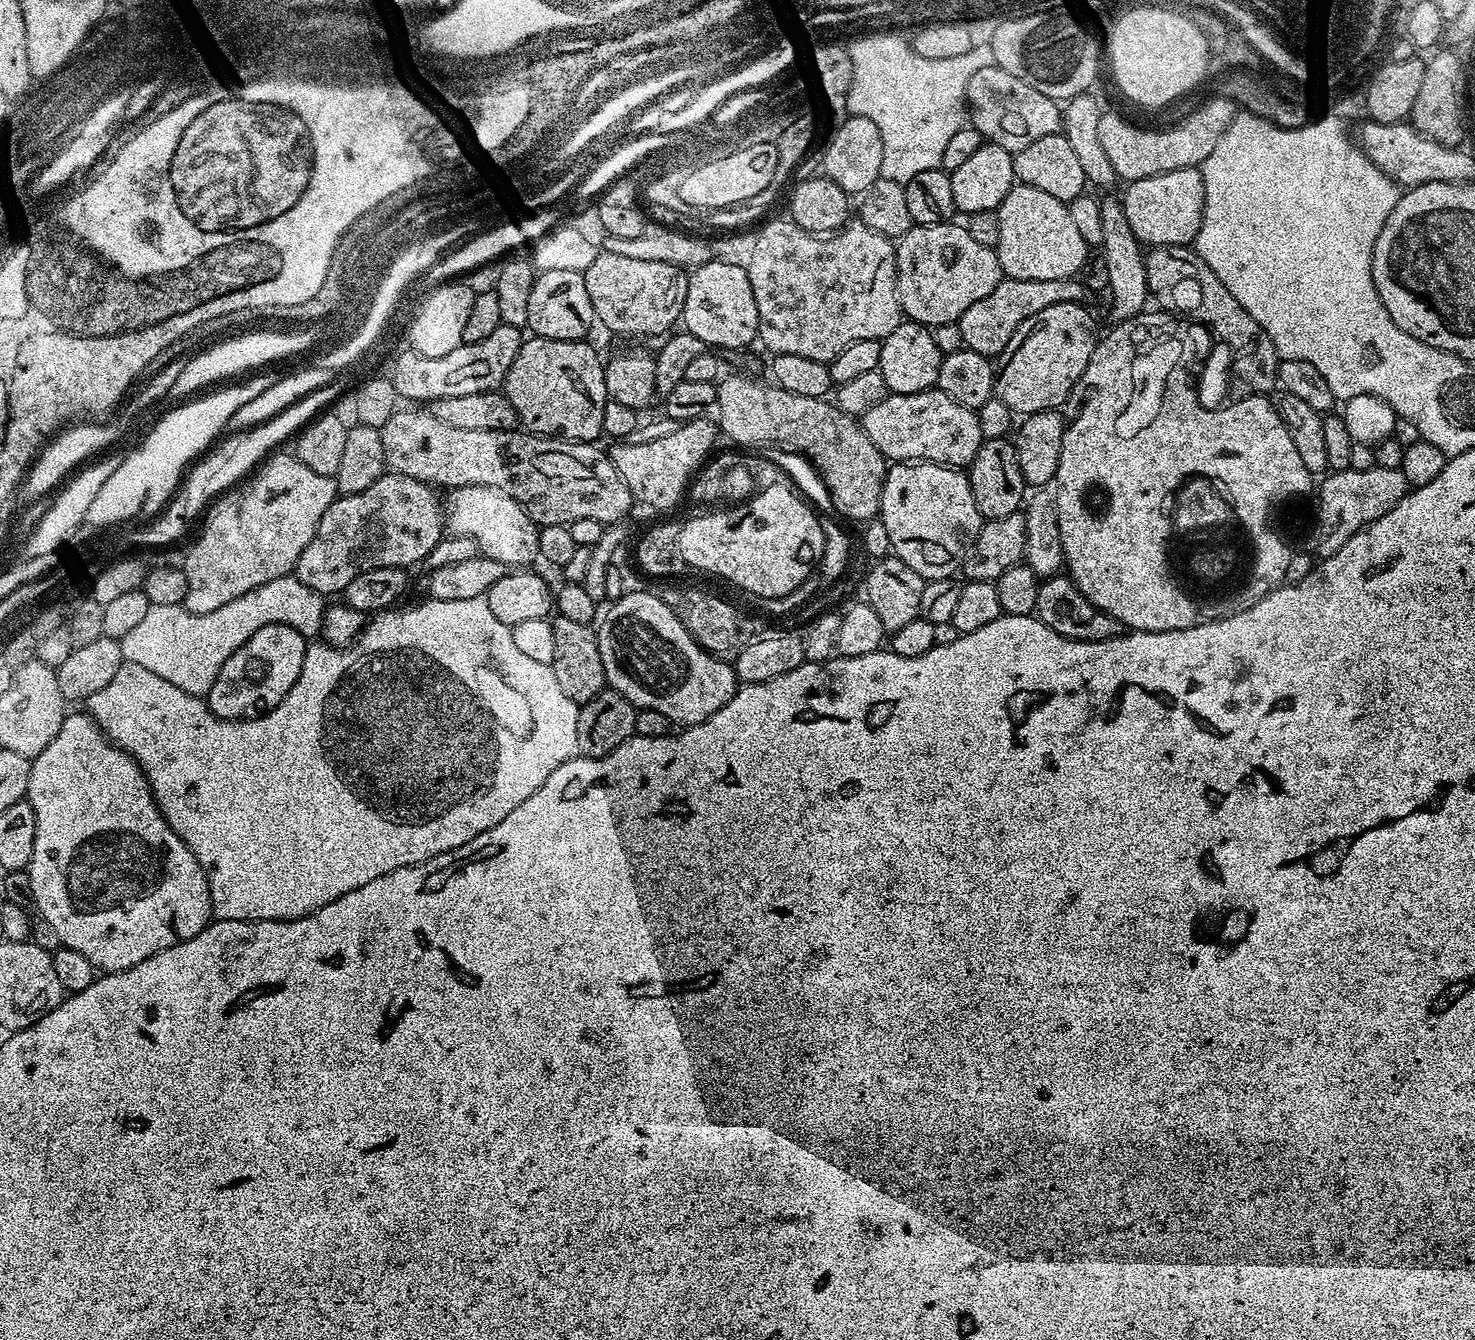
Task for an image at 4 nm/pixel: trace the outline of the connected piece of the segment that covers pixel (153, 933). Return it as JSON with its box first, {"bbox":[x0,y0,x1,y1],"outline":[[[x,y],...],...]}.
{"bbox":[26,711,213,974],"outline":[[[83,711],[80,712],[74,713],[73,716],[72,713],[65,715],[62,726],[58,734],[54,734],[50,746],[46,746],[46,750],[42,750],[42,754],[34,758],[26,797],[28,805],[34,810],[34,852],[26,870],[30,874],[32,904],[40,911],[37,912],[39,919],[45,920],[52,927],[63,947],[78,950],[78,954],[90,958],[96,969],[107,974],[121,972],[130,966],[138,966],[138,962],[146,962],[150,954],[158,954],[170,946],[181,944],[183,940],[194,938],[194,934],[201,932],[213,919],[212,903],[208,879],[198,858],[194,858],[190,846],[186,846],[186,842],[182,842],[182,838],[178,838],[178,834],[174,834],[174,830],[166,822],[166,818],[156,804],[156,799],[152,797],[152,791],[140,768],[140,763],[130,753],[116,747],[100,731],[91,716]]]}

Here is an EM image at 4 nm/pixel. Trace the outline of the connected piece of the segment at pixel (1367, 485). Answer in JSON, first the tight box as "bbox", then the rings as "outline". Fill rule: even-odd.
{"bbox":[1313,467,1410,558],"outline":[[[1374,467],[1368,470],[1354,470],[1347,468],[1341,472],[1329,471],[1319,481],[1316,496],[1316,507],[1314,514],[1320,517],[1320,524],[1316,526],[1313,548],[1316,551],[1313,557],[1323,558],[1342,550],[1358,530],[1373,524],[1382,514],[1394,510],[1398,502],[1410,491],[1406,482],[1406,474],[1402,474],[1400,468],[1386,470],[1385,468]],[[1320,488],[1320,493],[1319,492]]]}

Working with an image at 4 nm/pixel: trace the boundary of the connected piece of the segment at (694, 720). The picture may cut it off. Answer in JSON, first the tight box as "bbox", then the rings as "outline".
{"bbox":[595,591,738,726],"outline":[[[625,591],[620,599],[613,603],[612,609],[599,621],[600,628],[595,629],[598,642],[598,654],[602,654],[602,670],[607,687],[622,694],[637,709],[659,710],[666,714],[673,725],[687,726],[700,724],[710,714],[722,710],[726,702],[736,692],[738,681],[735,667],[727,659],[712,655],[700,645],[699,640],[690,634],[690,630],[678,618],[678,614],[655,591]]]}

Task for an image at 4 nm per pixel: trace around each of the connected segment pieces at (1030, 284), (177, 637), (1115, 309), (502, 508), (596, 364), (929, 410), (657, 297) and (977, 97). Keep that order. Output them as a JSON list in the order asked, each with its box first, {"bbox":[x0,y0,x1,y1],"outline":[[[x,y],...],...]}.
[{"bbox":[958,278,1086,358],"outline":[[[1054,278],[1047,282],[1034,282],[1033,280],[1009,280],[1001,279],[994,290],[986,298],[974,302],[966,314],[958,321],[962,330],[964,347],[974,350],[978,354],[989,358],[999,357],[1004,347],[1010,342],[1010,338],[1018,330],[1026,318],[1038,314],[1038,310],[1046,310],[1046,306],[1054,306],[1058,302],[1080,302],[1086,296],[1086,289],[1079,279],[1063,280]]]},{"bbox":[119,574,325,698],"outline":[[[289,574],[226,602],[226,606],[218,606],[218,610],[210,610],[210,614],[187,612],[179,604],[153,604],[130,629],[130,634],[119,640],[120,649],[127,663],[143,666],[158,674],[158,678],[174,682],[178,690],[204,698],[210,686],[214,686],[214,678],[218,678],[218,670],[222,670],[226,658],[245,644],[250,634],[267,624],[285,624],[297,628],[305,638],[315,637],[312,635],[315,632],[317,635],[324,627],[325,607],[325,597],[310,590],[310,586],[302,586],[295,574]]]},{"bbox":[1098,196,1150,322],"outline":[[[1112,196],[1103,197],[1100,200],[1102,206],[1102,242],[1098,248],[1106,258],[1106,270],[1110,273],[1107,295],[1112,296],[1112,320],[1119,322],[1129,320],[1137,316],[1139,312],[1145,311],[1149,303],[1150,293],[1146,282],[1146,259],[1145,249],[1140,240],[1130,230],[1130,222],[1126,222],[1126,210],[1119,199]]]},{"bbox":[443,484,540,566],"outline":[[[471,484],[453,488],[443,501],[444,527],[451,535],[474,538],[479,555],[494,558],[506,566],[528,566],[540,555],[540,528],[510,494],[494,486]]]},{"bbox":[502,336,608,442],"outline":[[[532,336],[521,343],[502,385],[510,406],[514,406],[517,421],[527,431],[557,440],[596,442],[602,436],[602,410],[608,401],[602,356],[583,340],[551,340]]]},{"bbox":[862,390,985,469],"outline":[[[939,390],[918,394],[891,393],[878,402],[878,406],[870,406],[862,423],[866,434],[870,434],[870,442],[878,446],[889,462],[927,462],[963,469],[971,464],[985,441],[975,411],[962,406],[962,402],[954,402],[950,394]]]},{"bbox":[583,251,689,336],"outline":[[[601,251],[583,274],[596,320],[620,336],[636,336],[639,332],[644,336],[667,333],[673,327],[671,324],[681,319],[689,273],[678,265]]]},{"bbox":[966,62,1062,154],"outline":[[[992,62],[970,78],[966,104],[969,109],[976,108],[975,123],[981,137],[993,144],[1001,144],[1013,154],[1026,150],[1030,142],[1038,142],[1038,138],[1046,138],[1062,128],[1062,108],[1057,101],[1034,90],[1034,86],[1022,82],[1022,78],[1006,74],[1006,70],[997,68]]]}]

